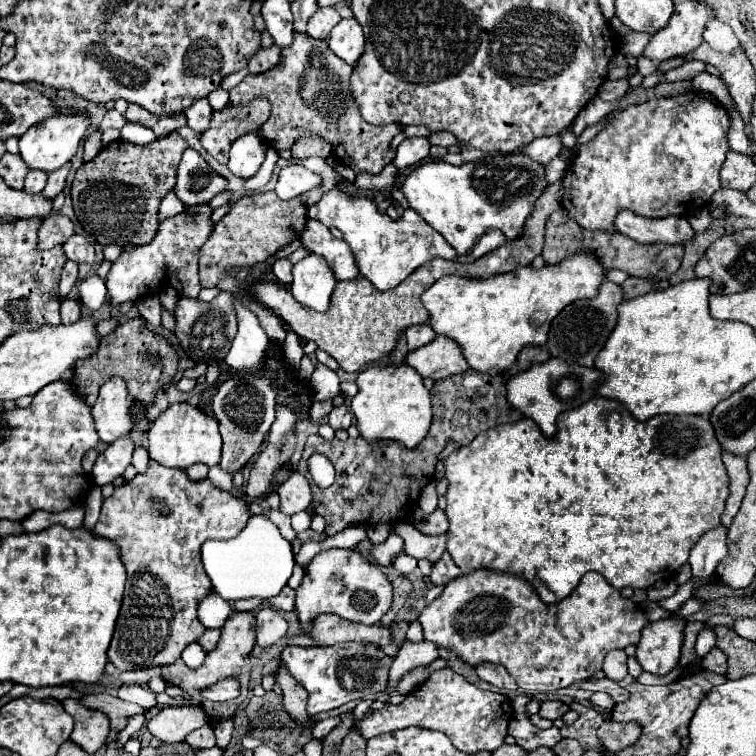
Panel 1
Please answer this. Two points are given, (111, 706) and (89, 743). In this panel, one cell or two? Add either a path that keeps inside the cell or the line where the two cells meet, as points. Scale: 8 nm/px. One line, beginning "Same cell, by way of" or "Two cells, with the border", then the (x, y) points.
Two cells, with the border (79, 700), (79, 703), (81, 703), (83, 707), (87, 707), (87, 709), (92, 709), (101, 712), (102, 714), (105, 714), (110, 721), (110, 730)

